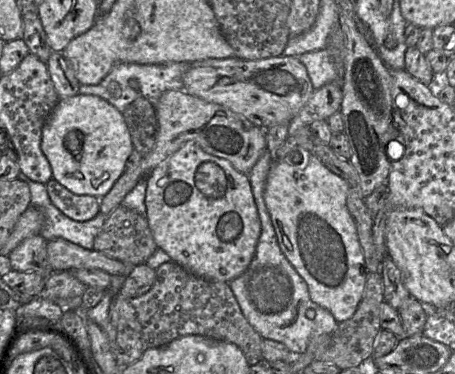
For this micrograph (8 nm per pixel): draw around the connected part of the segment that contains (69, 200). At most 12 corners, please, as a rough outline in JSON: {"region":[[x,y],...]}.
{"region":[[54,178],[53,205],[75,221],[100,212],[100,198],[74,194]]}

